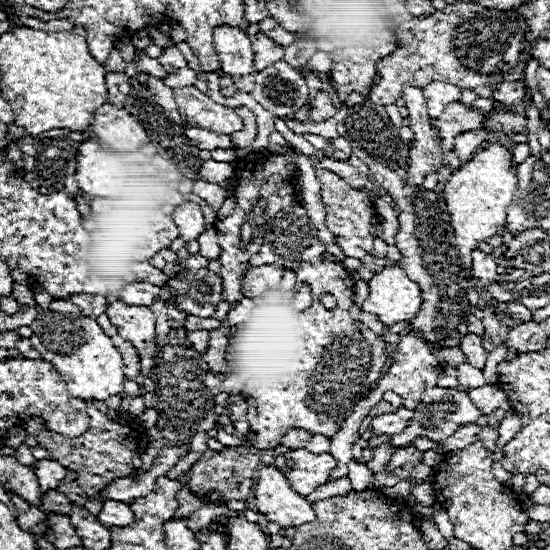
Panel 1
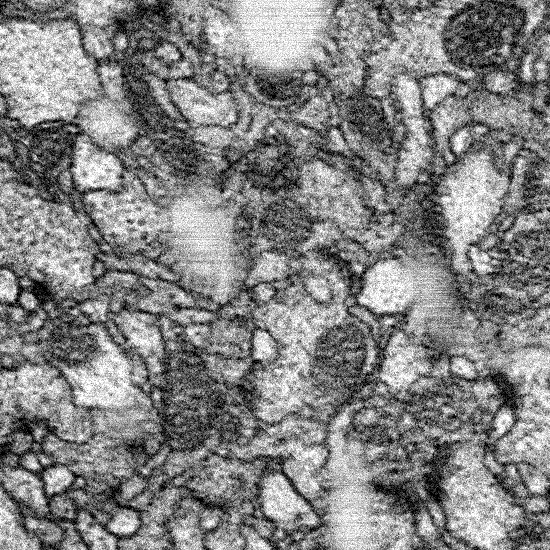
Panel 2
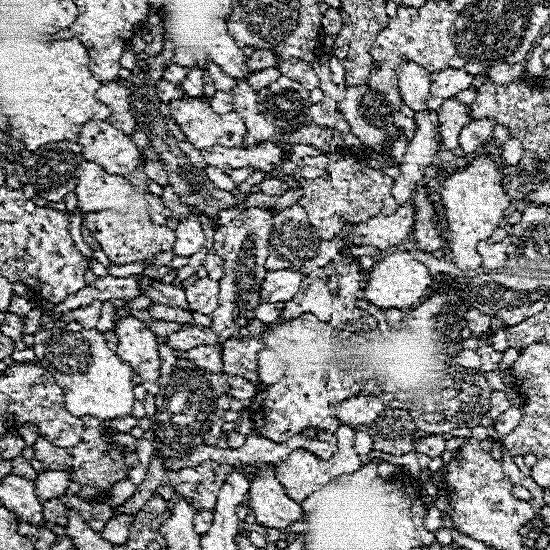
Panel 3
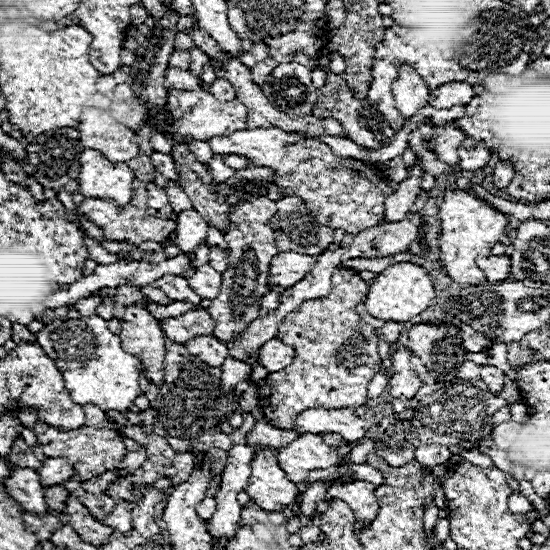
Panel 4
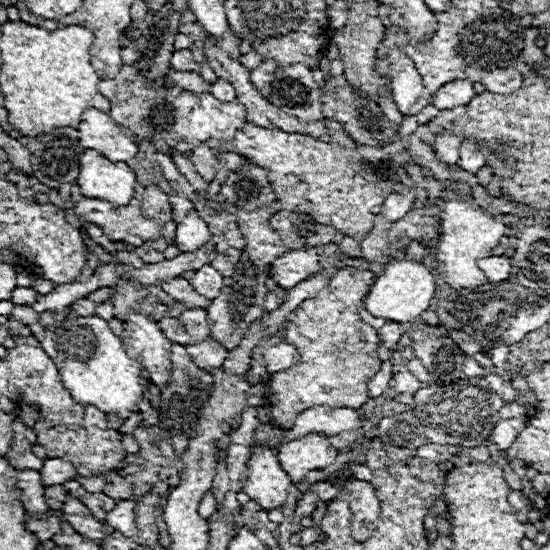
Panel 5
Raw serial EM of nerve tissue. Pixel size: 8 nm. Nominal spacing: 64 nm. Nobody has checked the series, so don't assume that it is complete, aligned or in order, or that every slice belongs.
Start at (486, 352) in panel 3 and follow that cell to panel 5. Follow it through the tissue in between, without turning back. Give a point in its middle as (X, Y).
(503, 389)

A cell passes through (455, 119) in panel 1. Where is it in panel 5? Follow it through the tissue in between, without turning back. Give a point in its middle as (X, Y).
(447, 149)

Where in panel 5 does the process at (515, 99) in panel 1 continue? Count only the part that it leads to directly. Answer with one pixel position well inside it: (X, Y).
(502, 82)

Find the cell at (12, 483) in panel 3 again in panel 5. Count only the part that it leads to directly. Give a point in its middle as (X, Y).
(30, 484)

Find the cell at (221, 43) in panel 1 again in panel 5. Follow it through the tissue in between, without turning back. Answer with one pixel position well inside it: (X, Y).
(204, 1)

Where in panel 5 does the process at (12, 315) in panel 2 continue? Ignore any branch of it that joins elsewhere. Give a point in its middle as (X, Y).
(26, 315)

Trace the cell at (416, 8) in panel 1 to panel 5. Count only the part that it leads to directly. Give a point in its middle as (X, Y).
(440, 0)

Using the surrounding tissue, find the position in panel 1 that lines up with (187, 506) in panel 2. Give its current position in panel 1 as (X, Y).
(181, 499)

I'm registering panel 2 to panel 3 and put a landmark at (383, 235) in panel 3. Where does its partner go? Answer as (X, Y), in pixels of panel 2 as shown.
(376, 241)

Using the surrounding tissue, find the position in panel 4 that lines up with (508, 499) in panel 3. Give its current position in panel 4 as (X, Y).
(507, 512)

